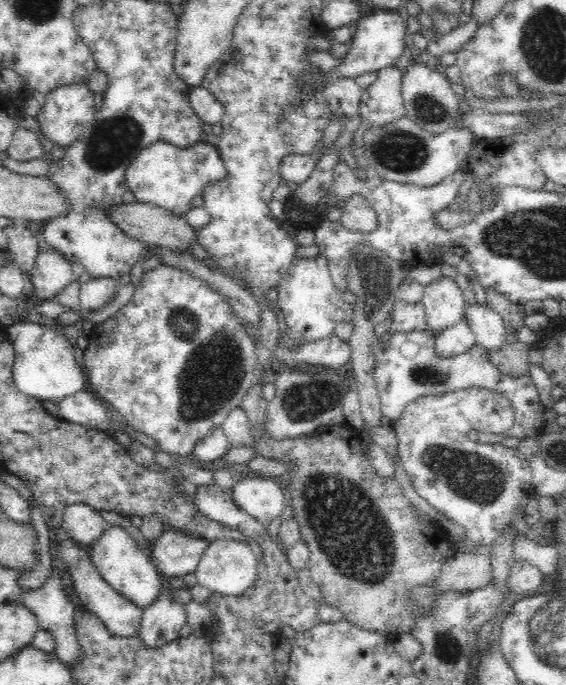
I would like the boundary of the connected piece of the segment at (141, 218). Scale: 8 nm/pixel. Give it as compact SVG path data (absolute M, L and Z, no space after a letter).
M138 201L128 204L114 204L110 208L110 219L120 230L130 238L140 240L146 246L156 246L172 249L173 251L189 250L192 244L198 243L196 229L188 224L183 216L178 216L154 204L144 204Z

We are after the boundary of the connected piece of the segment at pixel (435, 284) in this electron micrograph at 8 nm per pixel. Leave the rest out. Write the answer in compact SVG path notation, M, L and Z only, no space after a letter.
M442 275L426 285L421 299L426 311L426 325L438 334L465 318L463 291L455 279Z

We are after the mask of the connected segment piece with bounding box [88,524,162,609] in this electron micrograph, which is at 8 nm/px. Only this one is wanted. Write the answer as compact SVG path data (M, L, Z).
M112 524L101 535L101 538L88 548L91 562L96 571L132 604L144 609L158 598L158 594L162 591L161 577L157 569L150 563L147 555L138 548L138 544L132 540L124 528Z

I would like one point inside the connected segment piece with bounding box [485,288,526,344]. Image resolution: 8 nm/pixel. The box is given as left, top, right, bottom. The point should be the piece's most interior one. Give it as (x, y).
(513, 315)

